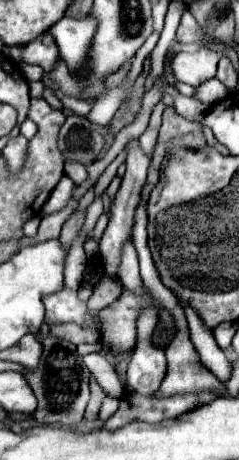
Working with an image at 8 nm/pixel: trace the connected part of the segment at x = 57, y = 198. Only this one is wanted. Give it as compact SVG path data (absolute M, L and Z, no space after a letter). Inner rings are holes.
M64 176L64 178L58 182L58 186L54 188L52 196L48 198L48 202L44 204L40 216L48 216L48 214L58 212L60 208L64 208L64 206L68 204L68 200L72 198L72 190L74 190L74 182L72 182L68 176Z

